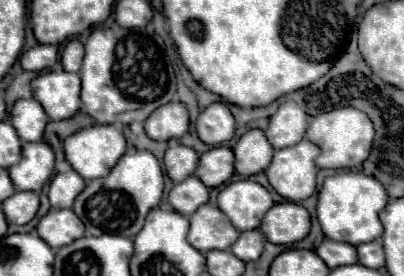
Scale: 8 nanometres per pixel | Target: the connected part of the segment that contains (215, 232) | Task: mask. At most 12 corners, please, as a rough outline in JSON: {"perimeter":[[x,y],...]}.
{"perimeter":[[212,204],[190,216],[188,242],[202,254],[226,250],[238,230]]}

